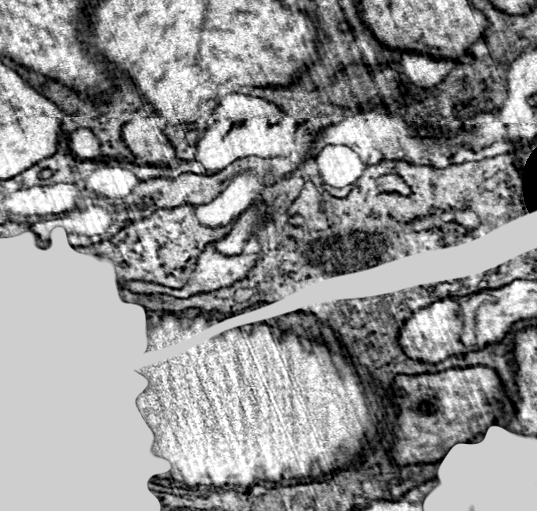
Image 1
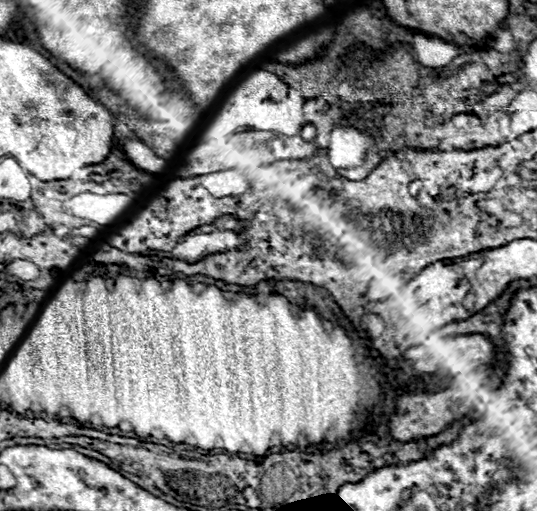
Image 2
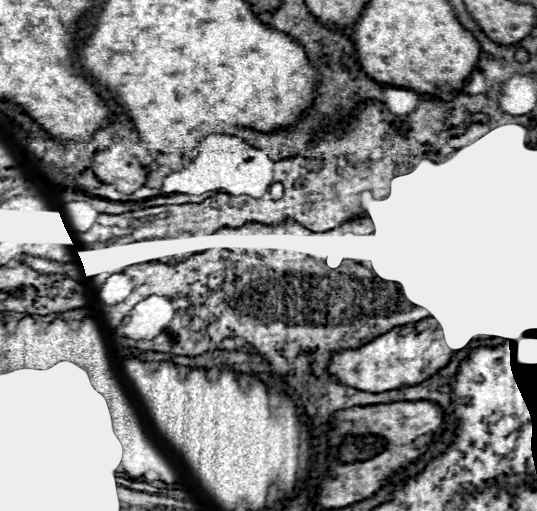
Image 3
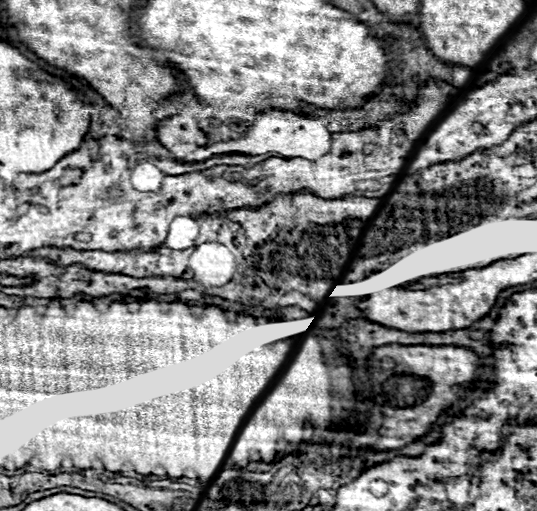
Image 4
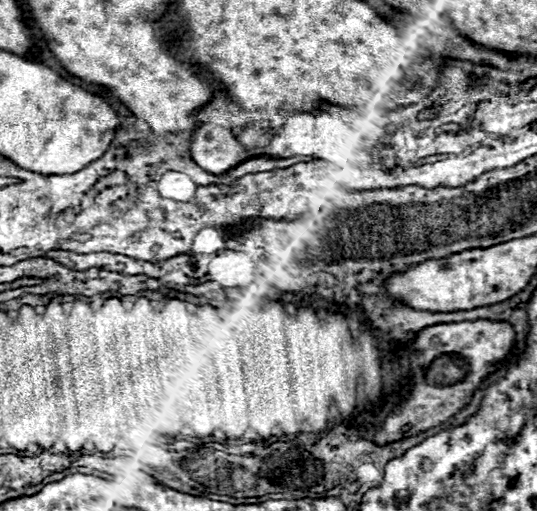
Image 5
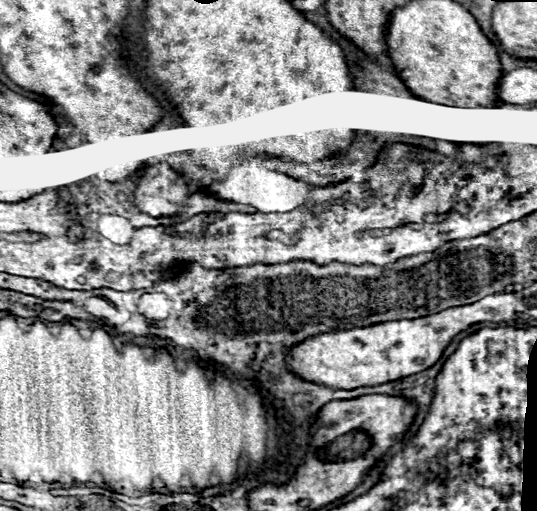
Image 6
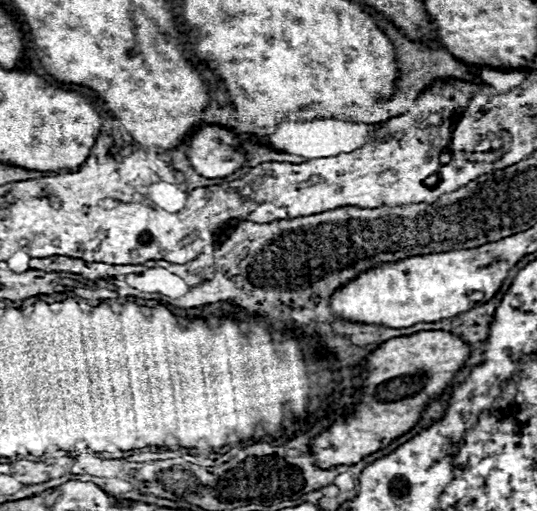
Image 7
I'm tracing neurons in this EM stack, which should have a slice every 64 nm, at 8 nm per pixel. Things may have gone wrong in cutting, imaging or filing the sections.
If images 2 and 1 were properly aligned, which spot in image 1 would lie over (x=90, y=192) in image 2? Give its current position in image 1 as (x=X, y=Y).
(x=44, y=183)

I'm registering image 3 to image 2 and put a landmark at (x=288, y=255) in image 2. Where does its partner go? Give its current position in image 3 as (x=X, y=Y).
(x=239, y=315)

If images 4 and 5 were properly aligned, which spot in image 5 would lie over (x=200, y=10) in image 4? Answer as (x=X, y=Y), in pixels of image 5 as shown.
(x=218, y=11)

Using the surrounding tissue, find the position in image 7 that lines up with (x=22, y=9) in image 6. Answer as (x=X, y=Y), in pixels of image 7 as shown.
(x=50, y=0)

